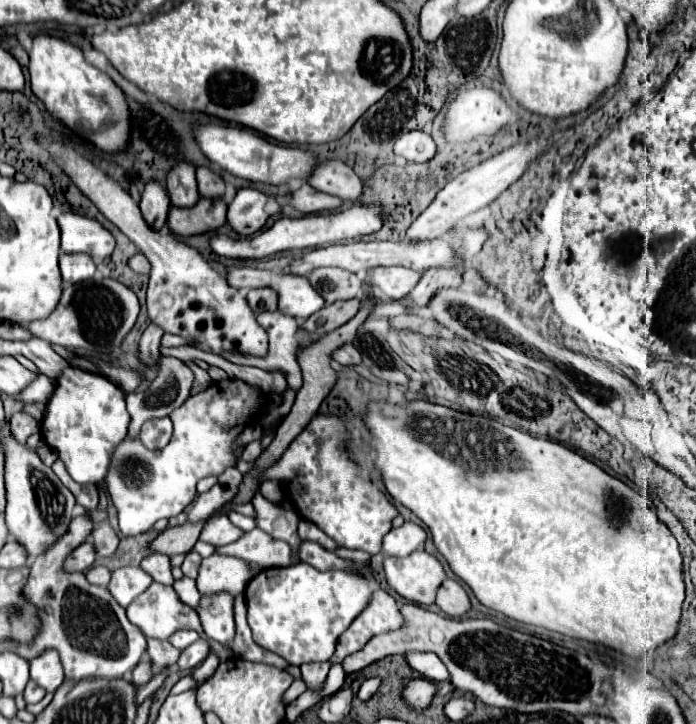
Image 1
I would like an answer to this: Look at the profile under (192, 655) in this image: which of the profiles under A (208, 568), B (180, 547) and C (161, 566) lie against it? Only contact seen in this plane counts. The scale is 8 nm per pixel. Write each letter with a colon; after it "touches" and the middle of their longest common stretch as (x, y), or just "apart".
A: apart
B: apart
C: apart

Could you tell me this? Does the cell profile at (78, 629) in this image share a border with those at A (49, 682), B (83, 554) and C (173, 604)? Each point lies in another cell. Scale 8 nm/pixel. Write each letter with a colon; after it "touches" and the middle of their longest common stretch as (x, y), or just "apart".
A: touches (58, 659)
B: touches (68, 557)
C: touches (134, 624)

